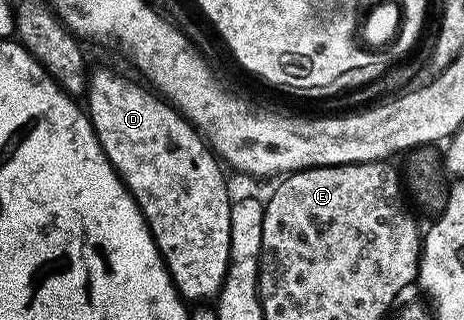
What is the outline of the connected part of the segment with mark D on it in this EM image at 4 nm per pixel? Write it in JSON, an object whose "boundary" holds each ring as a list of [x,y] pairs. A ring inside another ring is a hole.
{"boundary":[[[92,69],[87,74],[86,112],[106,159],[110,159],[114,171],[124,180],[124,186],[132,192],[142,215],[148,220],[148,230],[156,240],[158,251],[164,256],[164,266],[181,297],[188,303],[208,303],[223,287],[230,260],[233,198],[228,197],[225,170],[196,126],[163,97],[141,85],[127,81],[108,69]]]}

